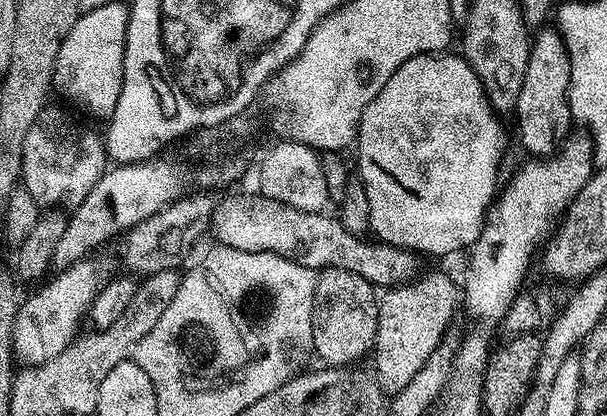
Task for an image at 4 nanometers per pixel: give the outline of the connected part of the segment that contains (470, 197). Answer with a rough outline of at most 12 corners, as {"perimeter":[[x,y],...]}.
{"perimeter":[[462,54],[414,55],[359,122],[378,242],[466,252],[507,135]]}

